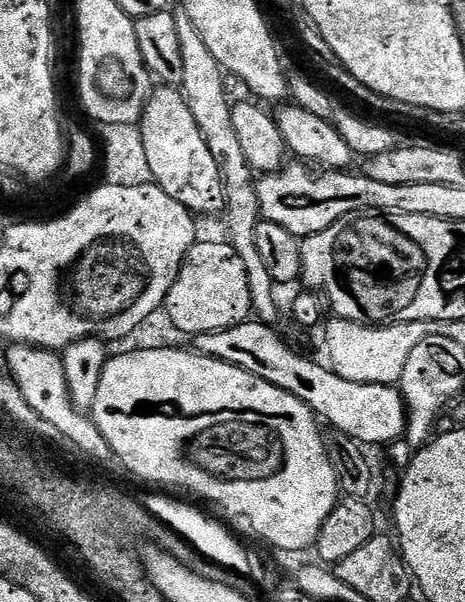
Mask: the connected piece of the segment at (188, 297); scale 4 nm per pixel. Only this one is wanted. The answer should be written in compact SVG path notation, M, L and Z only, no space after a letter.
M196 240L195 245L187 252L187 258L183 260L183 266L179 269L177 279L169 291L165 302L170 318L185 335L208 333L209 331L221 331L252 316L251 296L249 295L249 279L245 271L245 263L241 263L241 255L226 240L203 241Z

